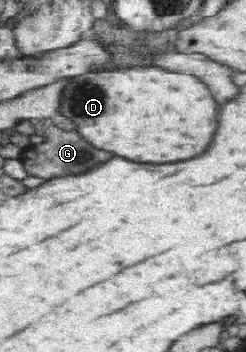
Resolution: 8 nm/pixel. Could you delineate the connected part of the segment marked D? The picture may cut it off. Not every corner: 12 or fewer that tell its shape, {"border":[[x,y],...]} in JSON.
{"border":[[156,66],[87,72],[58,112],[132,162],[202,154],[216,102]]}

